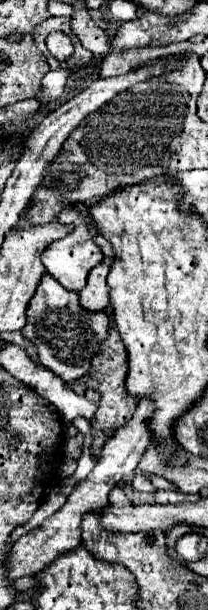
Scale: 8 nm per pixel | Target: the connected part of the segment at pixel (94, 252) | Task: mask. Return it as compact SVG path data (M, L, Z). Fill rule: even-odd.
M90 198L86 202L78 202L78 204L72 204L70 208L64 208L60 214L58 214L58 222L60 224L72 224L74 230L70 232L70 236L64 236L62 240L50 244L44 252L42 252L42 264L46 266L46 270L66 288L66 290L72 290L72 292L80 292L84 286L86 286L86 278L90 274L90 270L94 266L98 266L98 262L104 260L104 254L100 250L100 246L94 242L92 238L92 216L90 216L90 206L94 206L98 202L98 198Z

